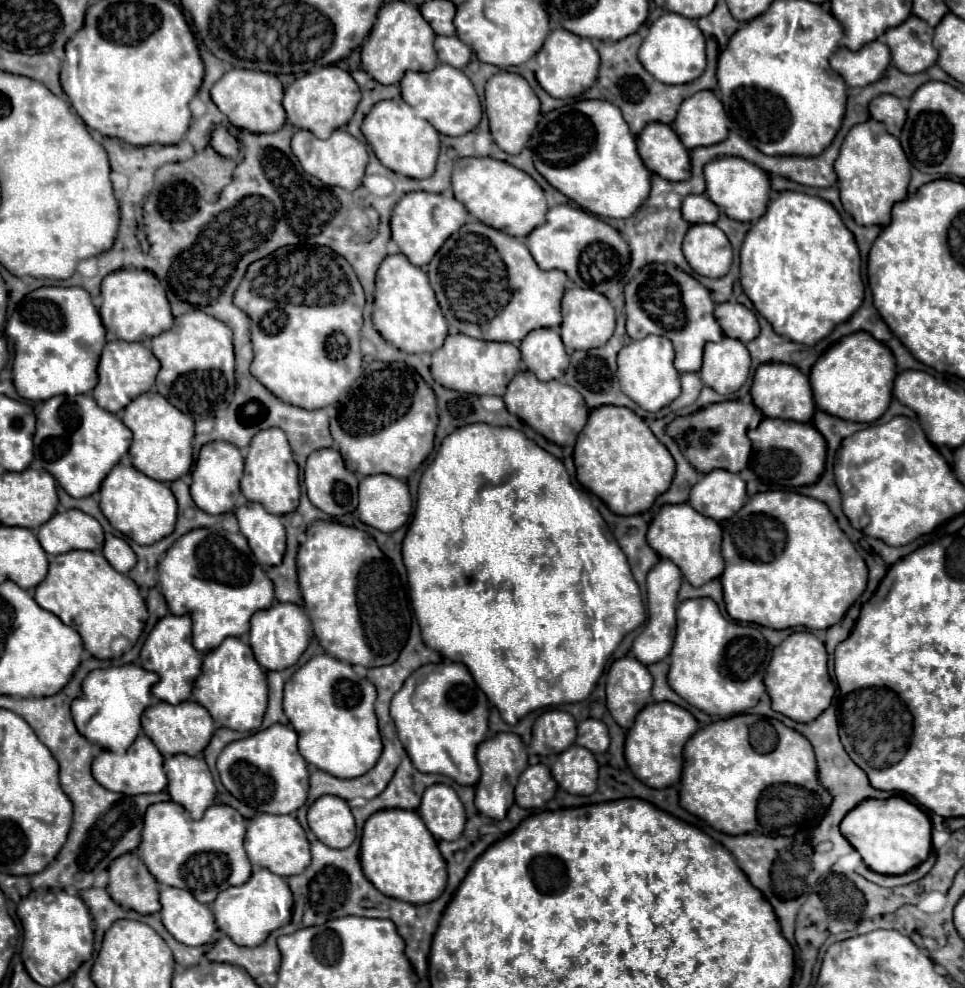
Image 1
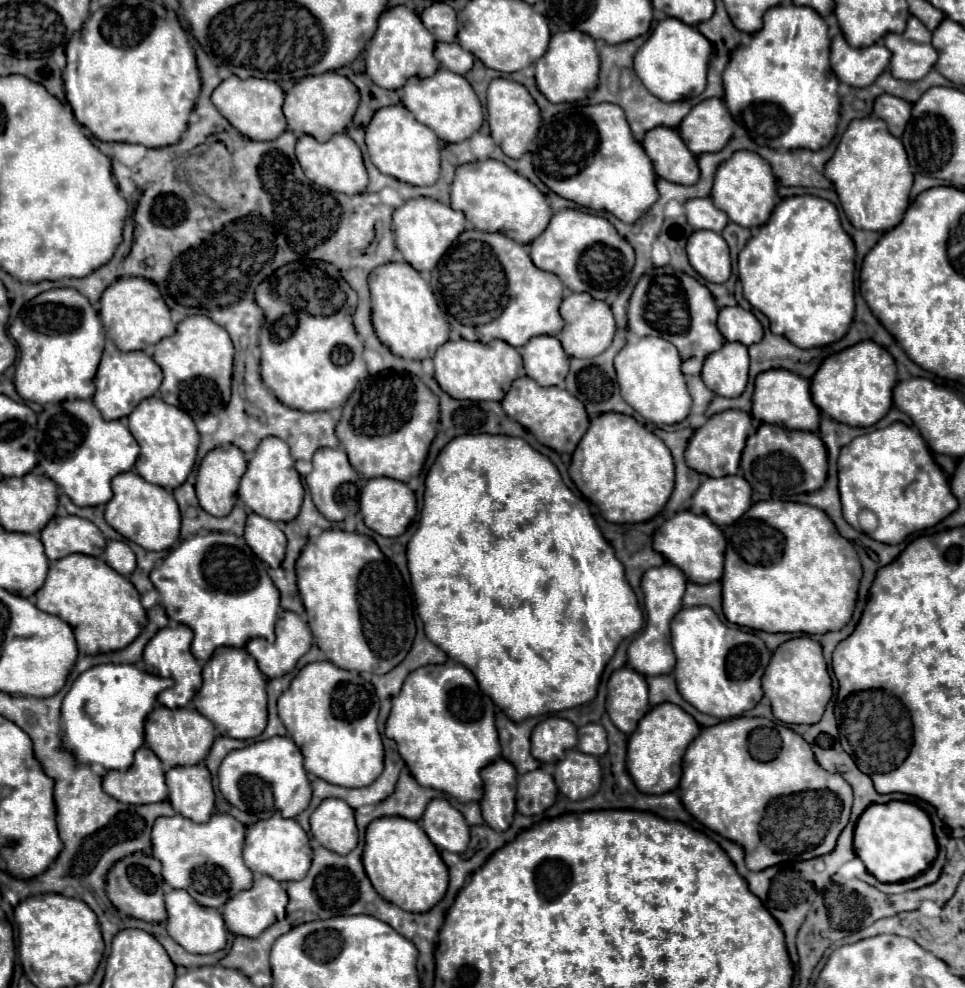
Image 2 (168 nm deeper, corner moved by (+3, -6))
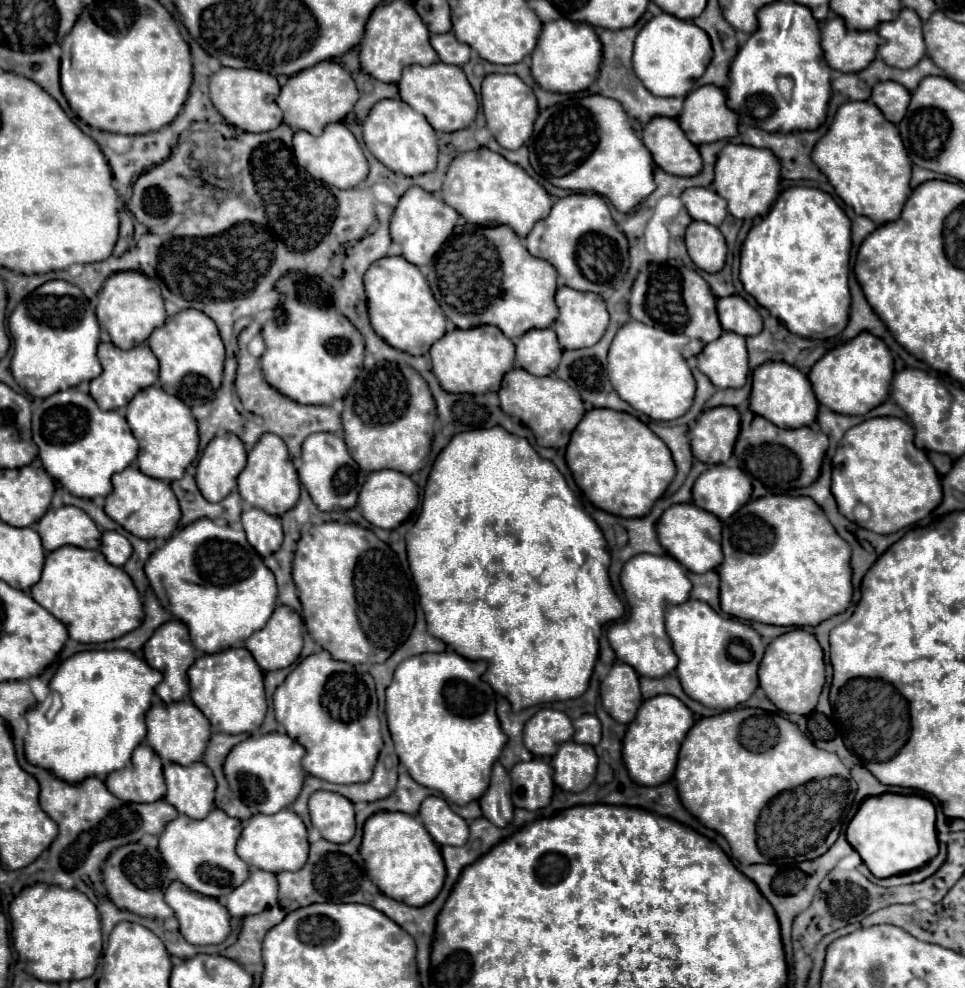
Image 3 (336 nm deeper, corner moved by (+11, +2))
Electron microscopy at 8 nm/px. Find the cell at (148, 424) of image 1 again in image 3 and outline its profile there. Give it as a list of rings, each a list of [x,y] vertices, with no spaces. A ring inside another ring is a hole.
[[[150,386],[146,390],[140,390],[126,410],[126,420],[140,442],[138,452],[138,468],[152,478],[174,482],[180,480],[186,472],[186,468],[194,462],[198,456],[198,426],[190,412],[190,408],[178,400],[176,396],[166,394],[158,386]]]

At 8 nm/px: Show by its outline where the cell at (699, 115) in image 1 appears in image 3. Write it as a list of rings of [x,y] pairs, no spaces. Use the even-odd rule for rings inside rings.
[[[700,86],[690,92],[678,122],[696,146],[738,134],[738,116],[726,106],[726,92],[718,86]]]

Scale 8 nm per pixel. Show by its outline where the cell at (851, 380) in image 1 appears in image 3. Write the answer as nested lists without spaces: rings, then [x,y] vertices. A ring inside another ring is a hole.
[[[862,332],[850,342],[824,354],[814,364],[808,378],[812,382],[812,388],[820,404],[828,406],[838,414],[862,416],[872,408],[880,406],[888,398],[892,374],[894,374],[894,362],[884,340],[880,340],[878,336],[872,336],[870,332]]]

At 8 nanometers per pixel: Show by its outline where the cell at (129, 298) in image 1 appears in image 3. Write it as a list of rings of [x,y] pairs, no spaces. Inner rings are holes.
[[[116,272],[112,274],[106,282],[104,288],[98,294],[98,322],[100,328],[110,334],[110,340],[120,348],[120,350],[130,350],[144,340],[150,338],[154,328],[164,326],[166,322],[166,310],[164,310],[164,300],[160,296],[160,288],[152,284],[144,274],[138,272]]]

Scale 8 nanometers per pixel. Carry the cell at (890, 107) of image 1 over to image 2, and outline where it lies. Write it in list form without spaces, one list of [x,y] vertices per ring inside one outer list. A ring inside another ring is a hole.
[[[884,94],[884,96],[878,96],[874,102],[874,116],[888,124],[888,132],[892,136],[900,138],[910,118],[910,108],[912,104],[908,104],[906,100]]]

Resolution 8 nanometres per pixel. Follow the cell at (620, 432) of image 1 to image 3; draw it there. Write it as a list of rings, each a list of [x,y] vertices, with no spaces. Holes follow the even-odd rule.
[[[592,408],[572,432],[566,462],[588,500],[614,516],[642,518],[666,492],[676,474],[668,446],[638,418],[608,408]]]

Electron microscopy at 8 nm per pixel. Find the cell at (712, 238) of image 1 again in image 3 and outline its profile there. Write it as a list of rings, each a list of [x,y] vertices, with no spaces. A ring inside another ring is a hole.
[[[692,222],[686,230],[686,248],[694,264],[704,272],[720,272],[726,264],[726,240],[708,222]]]

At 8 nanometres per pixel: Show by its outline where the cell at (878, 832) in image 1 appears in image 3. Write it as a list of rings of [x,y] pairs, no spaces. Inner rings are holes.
[[[880,794],[862,802],[846,830],[848,842],[862,856],[864,864],[876,878],[890,878],[922,868],[938,854],[936,808],[920,796]]]

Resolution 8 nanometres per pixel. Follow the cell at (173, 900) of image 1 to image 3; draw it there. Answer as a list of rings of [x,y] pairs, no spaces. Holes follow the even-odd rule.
[[[172,882],[168,892],[164,894],[166,904],[176,912],[176,918],[180,922],[180,932],[190,944],[220,944],[230,934],[230,914],[226,906],[222,906],[216,898],[198,894],[184,886],[182,882]]]

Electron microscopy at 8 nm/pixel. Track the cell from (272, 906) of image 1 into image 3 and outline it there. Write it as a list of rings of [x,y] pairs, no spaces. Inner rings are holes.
[[[254,870],[242,886],[238,886],[232,894],[226,896],[224,904],[234,918],[244,918],[250,914],[258,914],[268,906],[274,906],[276,894],[278,894],[276,874]]]

